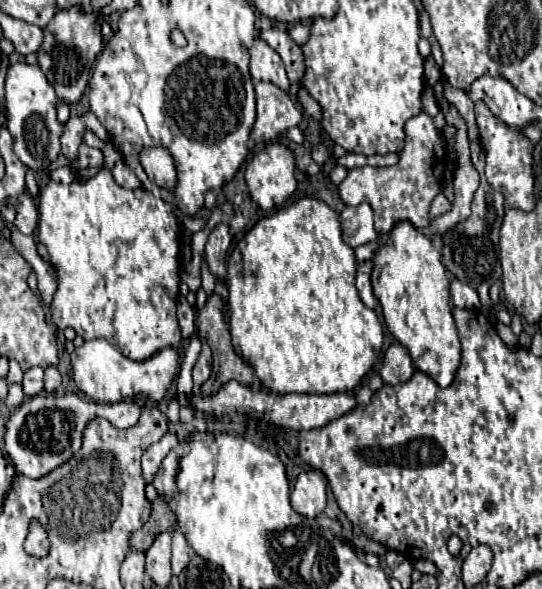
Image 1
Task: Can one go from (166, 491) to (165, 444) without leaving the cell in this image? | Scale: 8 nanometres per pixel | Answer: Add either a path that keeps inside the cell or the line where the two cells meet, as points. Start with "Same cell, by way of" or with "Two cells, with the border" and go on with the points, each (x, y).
Two cells, with the border (152, 484), (163, 460), (172, 451)

